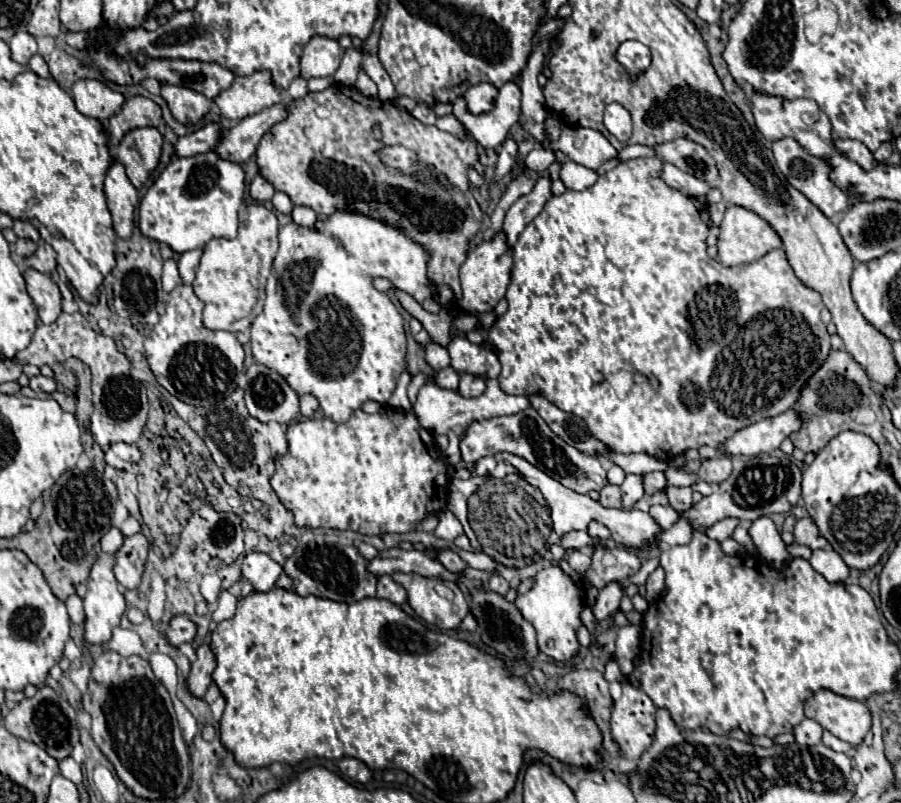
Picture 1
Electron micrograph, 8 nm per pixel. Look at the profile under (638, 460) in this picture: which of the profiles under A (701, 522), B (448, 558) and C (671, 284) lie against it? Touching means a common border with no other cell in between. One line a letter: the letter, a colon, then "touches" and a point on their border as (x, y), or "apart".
A: apart
B: apart
C: touches (640, 452)

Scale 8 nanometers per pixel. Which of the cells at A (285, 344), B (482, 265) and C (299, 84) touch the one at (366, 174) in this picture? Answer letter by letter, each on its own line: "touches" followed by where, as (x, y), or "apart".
A: touches (390, 225)
B: touches (459, 277)
C: touches (300, 98)

